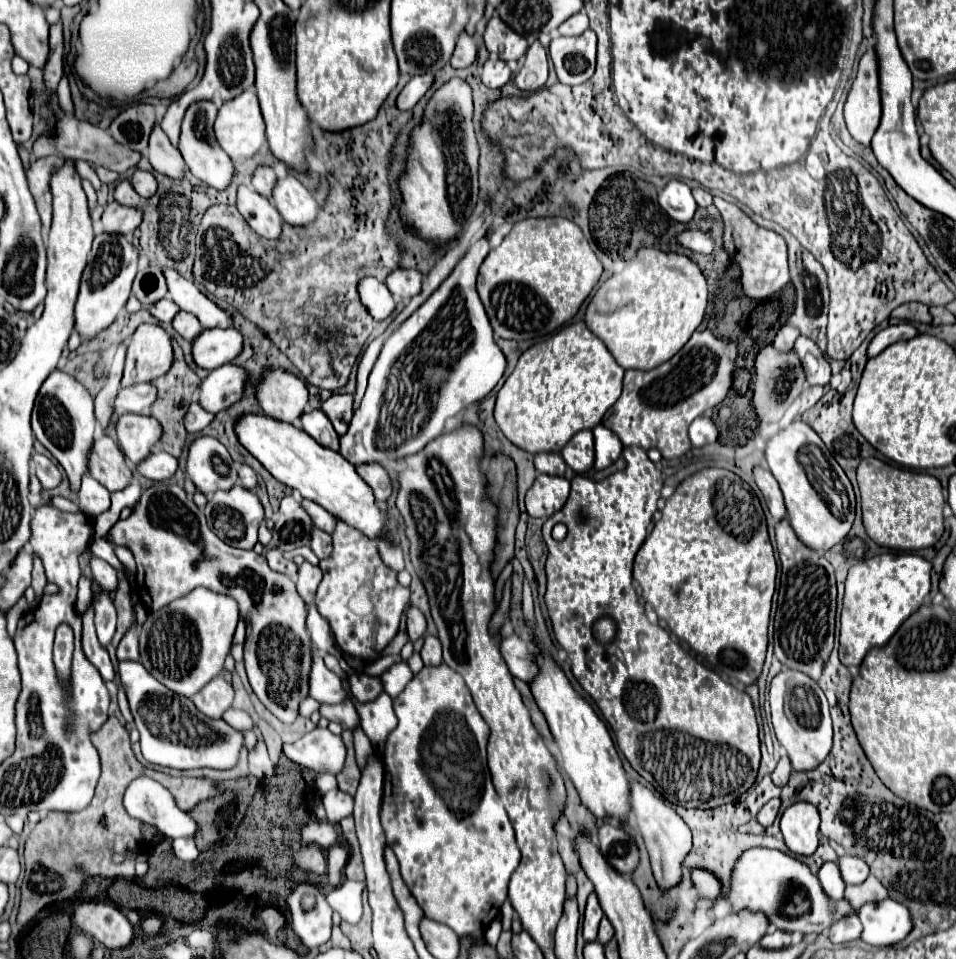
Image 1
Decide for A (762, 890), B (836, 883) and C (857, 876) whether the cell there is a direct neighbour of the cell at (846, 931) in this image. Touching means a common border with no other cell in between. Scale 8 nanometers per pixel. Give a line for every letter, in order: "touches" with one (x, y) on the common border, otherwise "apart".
A: touches (841, 920)
B: apart
C: apart

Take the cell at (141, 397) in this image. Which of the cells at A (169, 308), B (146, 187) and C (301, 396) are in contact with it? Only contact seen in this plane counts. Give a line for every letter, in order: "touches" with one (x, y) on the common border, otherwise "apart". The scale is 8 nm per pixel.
A: apart
B: apart
C: apart

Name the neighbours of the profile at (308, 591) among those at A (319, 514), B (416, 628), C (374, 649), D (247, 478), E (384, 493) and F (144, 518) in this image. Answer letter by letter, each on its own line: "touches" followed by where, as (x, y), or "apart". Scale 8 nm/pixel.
A: apart
B: apart
C: touches (319, 582)
D: apart
E: apart
F: touches (300, 595)

